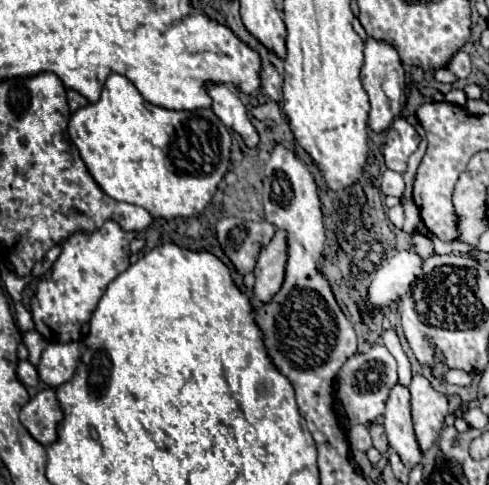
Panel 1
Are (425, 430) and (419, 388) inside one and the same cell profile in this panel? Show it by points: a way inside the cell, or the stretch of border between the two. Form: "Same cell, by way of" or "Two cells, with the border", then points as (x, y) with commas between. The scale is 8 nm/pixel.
Same cell, by way of (418, 408)

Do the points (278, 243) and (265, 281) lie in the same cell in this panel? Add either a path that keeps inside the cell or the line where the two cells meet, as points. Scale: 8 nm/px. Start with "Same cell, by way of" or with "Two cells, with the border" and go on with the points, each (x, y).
Same cell, by way of (273, 262)

